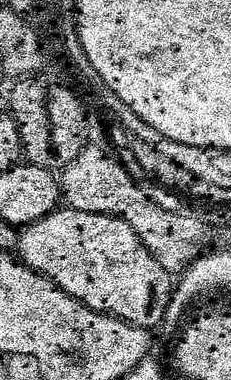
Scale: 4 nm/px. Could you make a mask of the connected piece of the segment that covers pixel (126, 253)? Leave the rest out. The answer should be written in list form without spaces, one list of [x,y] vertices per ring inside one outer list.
[[[61,206],[42,220],[24,225],[20,232],[16,255],[21,263],[58,284],[69,296],[140,328],[153,330],[160,325],[175,284],[127,222]]]

